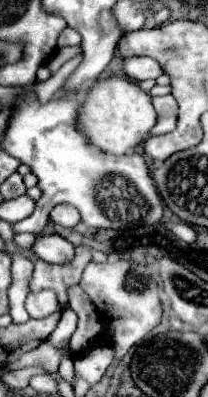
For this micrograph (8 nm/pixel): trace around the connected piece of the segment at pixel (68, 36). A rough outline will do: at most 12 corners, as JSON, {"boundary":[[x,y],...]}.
{"boundary":[[72,27],[60,33],[58,47],[80,45],[80,35]]}

